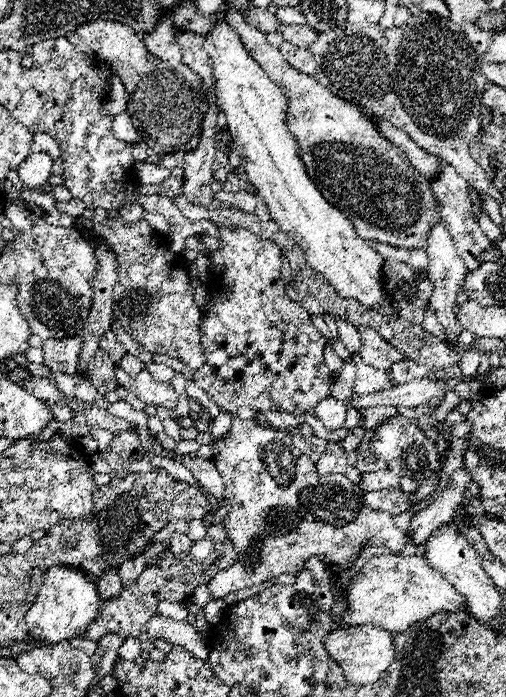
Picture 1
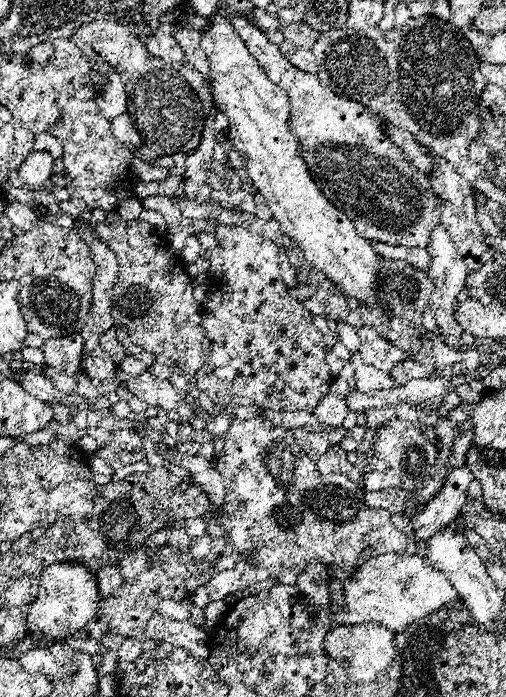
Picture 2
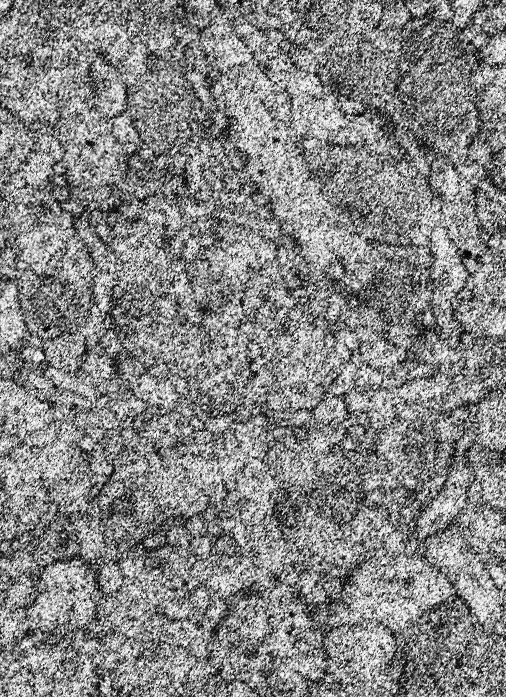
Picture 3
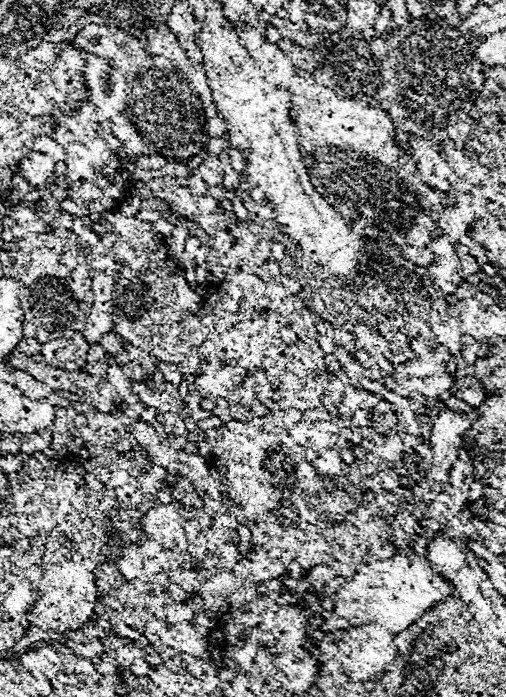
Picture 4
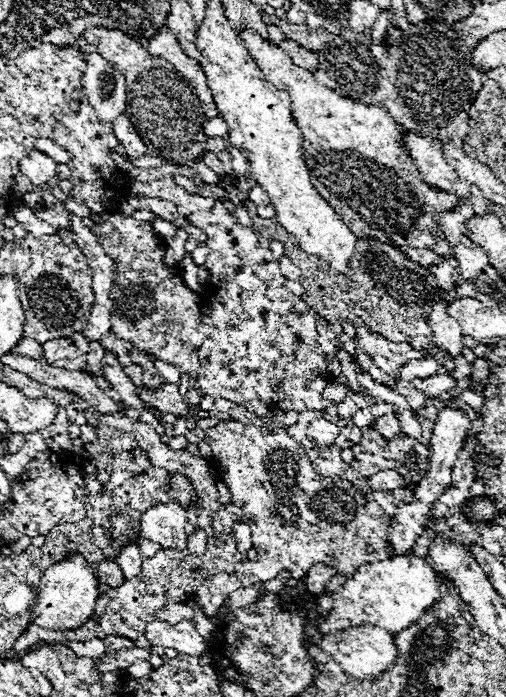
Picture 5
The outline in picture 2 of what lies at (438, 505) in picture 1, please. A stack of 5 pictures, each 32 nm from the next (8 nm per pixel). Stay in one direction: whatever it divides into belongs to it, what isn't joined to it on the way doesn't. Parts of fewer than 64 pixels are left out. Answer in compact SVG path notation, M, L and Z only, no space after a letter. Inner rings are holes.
M466 464L448 474L446 484L452 488L442 488L440 494L424 506L424 510L412 516L412 530L416 542L426 542L438 528L456 520L454 516L458 516L462 504L466 502L466 490L470 480L472 474Z

